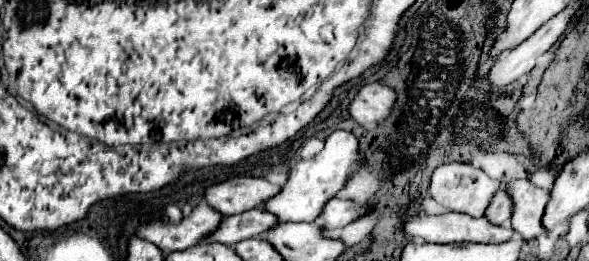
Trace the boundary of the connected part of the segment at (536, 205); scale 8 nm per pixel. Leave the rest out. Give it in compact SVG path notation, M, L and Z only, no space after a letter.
M514 180L506 186L506 190L514 200L512 228L524 240L534 240L546 234L546 228L542 226L542 216L550 200L550 192L534 186L530 180Z

